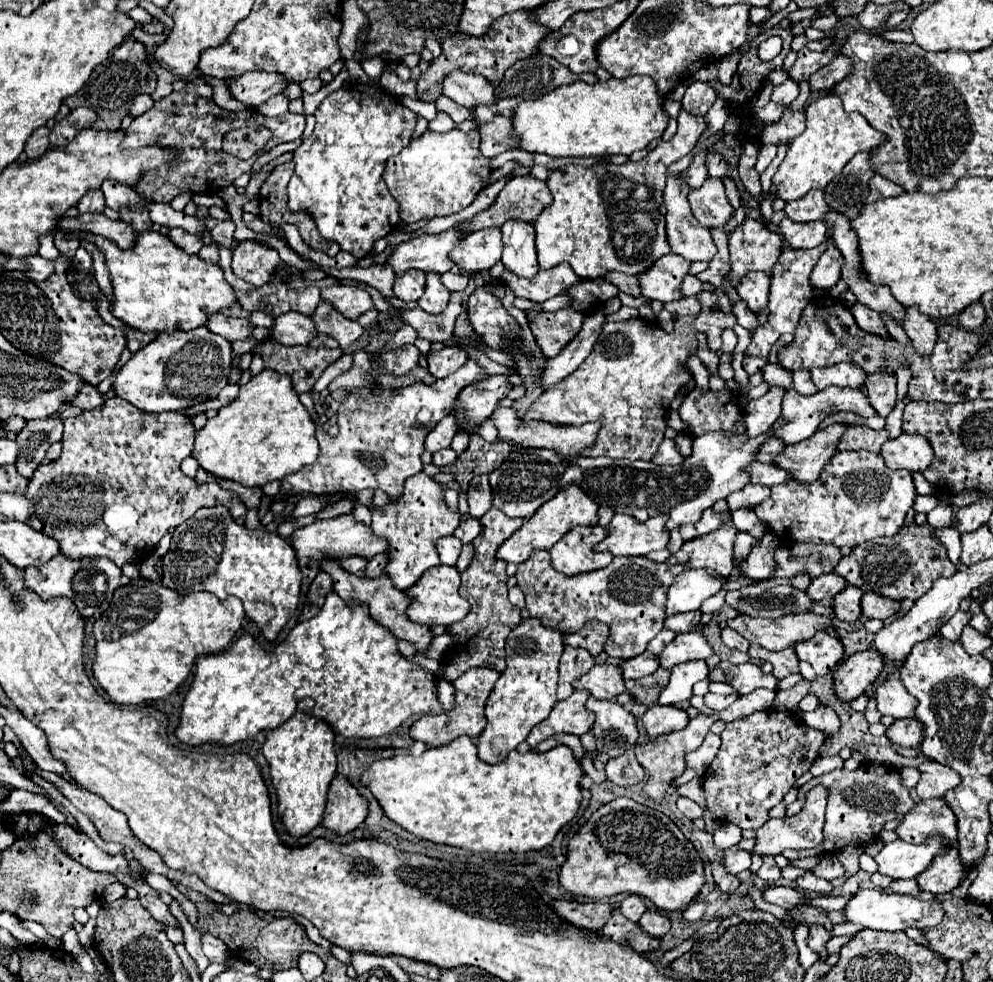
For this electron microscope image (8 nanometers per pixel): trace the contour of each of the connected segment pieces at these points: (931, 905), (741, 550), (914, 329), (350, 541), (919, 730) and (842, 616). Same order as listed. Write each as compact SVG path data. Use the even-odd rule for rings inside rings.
M861 889L857 895L853 895L845 909L843 915L849 923L857 923L869 929L879 929L879 931L903 931L907 927L933 927L943 919L943 909L939 901L921 901L917 897L907 897L907 895L893 895L877 889Z
M739 531L737 533L737 539L735 539L735 547L733 547L733 557L735 557L735 563L739 557L745 557L747 555L747 549L751 549L751 545L755 543L755 539L747 533L747 531Z
M915 305L913 307L903 307L905 317L903 317L903 329L909 335L911 343L921 351L921 353L931 353L935 339L937 339L937 327L935 323L925 317Z
M351 513L333 517L333 519L319 519L311 525L295 529L291 545L295 547L299 557L309 557L309 559L317 559L317 561L323 559L323 557L329 557L329 555L337 555L339 559L349 557L349 555L359 555L359 557L371 559L371 557L375 557L377 553L383 553L389 547L383 537L377 537L371 531L371 527L357 521Z
M897 719L885 733L893 745L899 747L919 747L925 737L925 727L919 719Z
M851 585L847 589L843 589L843 593L837 593L837 597L833 601L835 617L839 621L855 623L861 617L861 597L863 597L863 591L855 589Z

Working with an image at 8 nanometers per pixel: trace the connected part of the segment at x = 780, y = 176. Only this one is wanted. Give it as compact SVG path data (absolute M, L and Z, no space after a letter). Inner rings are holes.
M825 93L815 99L807 109L807 127L805 131L793 139L783 163L773 175L773 183L777 185L777 197L783 201L801 199L809 189L825 189L831 179L835 179L841 169L851 161L851 157L859 151L869 151L885 141L885 133L875 131L861 113L847 113L843 109L843 99L833 93Z

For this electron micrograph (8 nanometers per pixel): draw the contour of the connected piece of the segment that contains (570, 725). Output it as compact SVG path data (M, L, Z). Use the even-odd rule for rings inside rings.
M575 691L569 699L559 701L555 709L549 713L547 721L541 721L531 731L531 737L527 737L529 747L535 747L543 739L555 735L555 733L573 733L583 735L591 729L595 715L585 707L585 701L591 697L587 691Z

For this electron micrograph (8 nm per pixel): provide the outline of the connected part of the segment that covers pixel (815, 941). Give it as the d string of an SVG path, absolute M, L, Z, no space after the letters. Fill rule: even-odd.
M813 925L809 927L809 939L807 939L807 945L813 949L813 951L825 951L825 943L831 939L831 933L825 931L821 925Z

